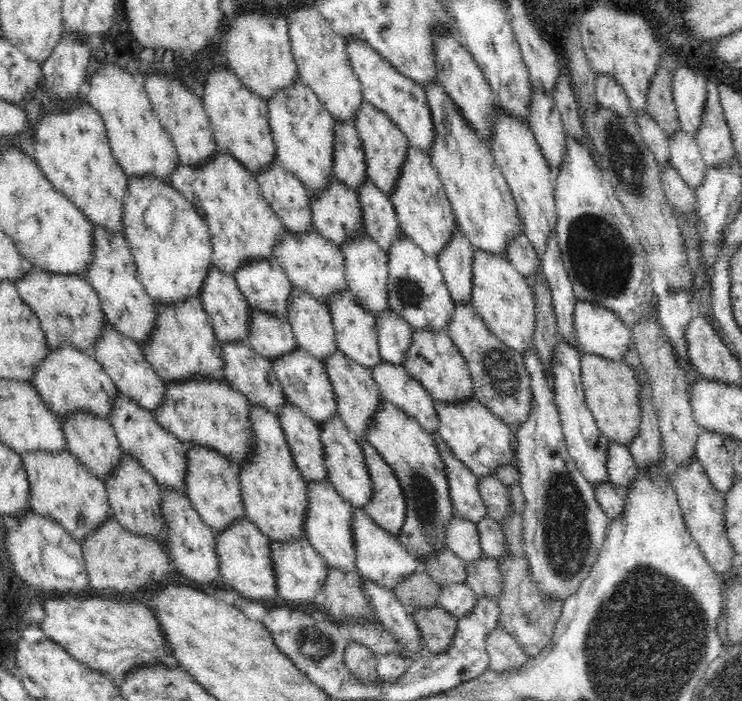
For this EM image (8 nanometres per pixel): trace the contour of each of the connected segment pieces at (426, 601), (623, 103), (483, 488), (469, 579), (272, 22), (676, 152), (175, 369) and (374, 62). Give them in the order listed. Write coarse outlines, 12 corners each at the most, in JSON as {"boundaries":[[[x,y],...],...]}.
{"boundaries":[[[421,569],[392,592],[409,613],[439,606],[440,583]],[[598,74],[595,95],[599,104],[627,118],[633,115],[620,84]],[[494,474],[478,477],[489,516],[499,523],[512,512],[509,489]],[[498,561],[466,562],[466,584],[477,596],[498,599],[504,574]],[[284,16],[228,23],[226,57],[268,101],[299,80]],[[668,136],[669,164],[688,187],[702,186],[708,166],[696,139]],[[198,296],[154,302],[142,353],[165,382],[225,380],[224,355]],[[363,40],[345,41],[364,100],[432,152],[424,88]]]}

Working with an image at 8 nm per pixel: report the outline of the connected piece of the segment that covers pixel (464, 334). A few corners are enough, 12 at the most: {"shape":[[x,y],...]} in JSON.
{"shape":[[470,302],[446,330],[475,397],[519,428],[532,410],[522,353],[494,336]]}

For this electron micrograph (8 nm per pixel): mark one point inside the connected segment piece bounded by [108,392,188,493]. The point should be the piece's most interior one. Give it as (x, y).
(164, 457)

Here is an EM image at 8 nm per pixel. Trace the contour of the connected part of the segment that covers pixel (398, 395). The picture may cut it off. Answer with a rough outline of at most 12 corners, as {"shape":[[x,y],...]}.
{"shape":[[402,365],[370,372],[386,400],[437,432],[435,400]]}

